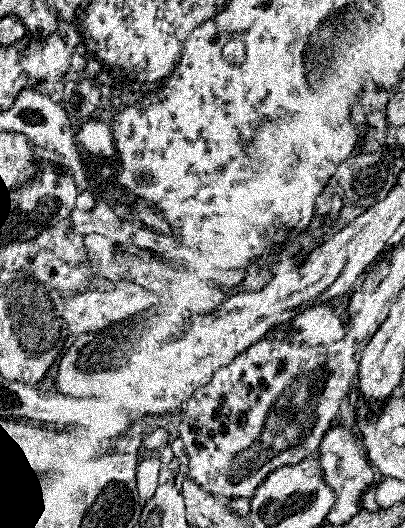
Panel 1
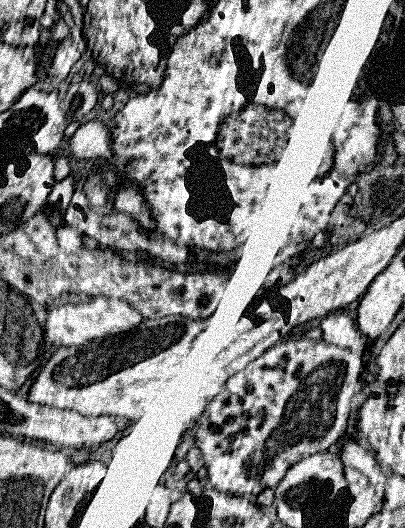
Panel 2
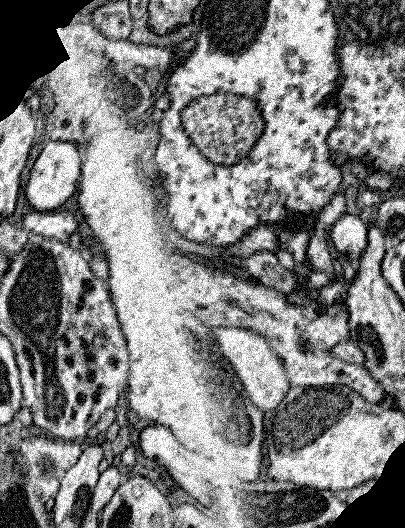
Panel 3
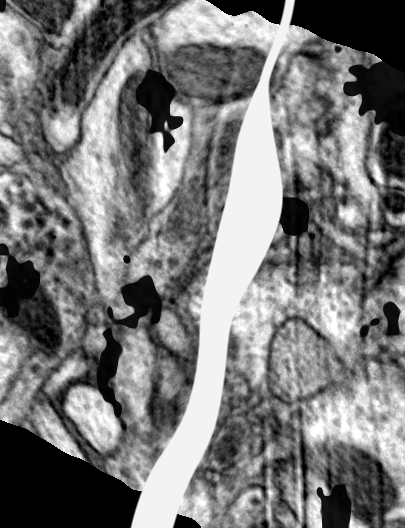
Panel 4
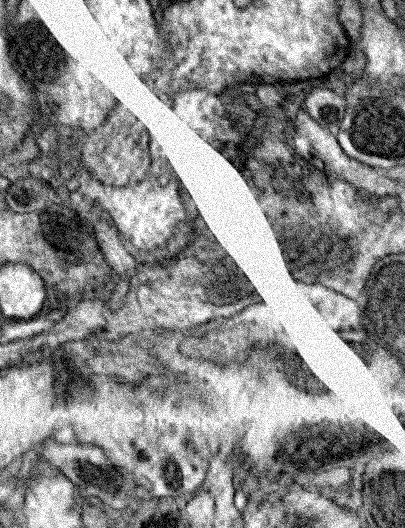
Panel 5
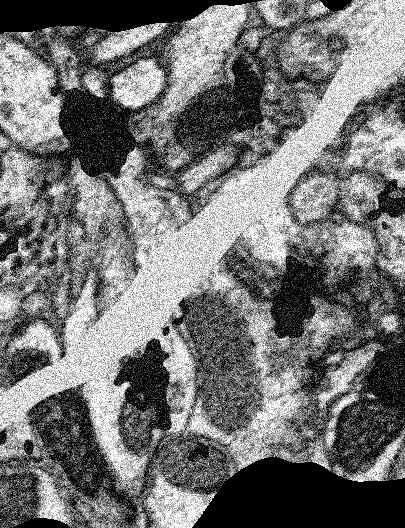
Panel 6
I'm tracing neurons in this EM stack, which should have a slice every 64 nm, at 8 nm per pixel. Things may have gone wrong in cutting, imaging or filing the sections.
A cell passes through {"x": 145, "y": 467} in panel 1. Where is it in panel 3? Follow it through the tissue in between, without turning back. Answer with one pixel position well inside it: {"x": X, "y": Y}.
{"x": 109, "y": 481}

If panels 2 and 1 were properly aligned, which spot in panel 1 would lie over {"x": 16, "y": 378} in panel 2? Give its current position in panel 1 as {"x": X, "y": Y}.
{"x": 31, "y": 368}

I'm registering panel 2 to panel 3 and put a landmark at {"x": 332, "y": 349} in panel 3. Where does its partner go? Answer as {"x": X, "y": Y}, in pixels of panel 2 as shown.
{"x": 27, "y": 247}

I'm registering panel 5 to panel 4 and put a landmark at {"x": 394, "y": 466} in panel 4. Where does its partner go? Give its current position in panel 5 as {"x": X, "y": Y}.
{"x": 98, "y": 14}

